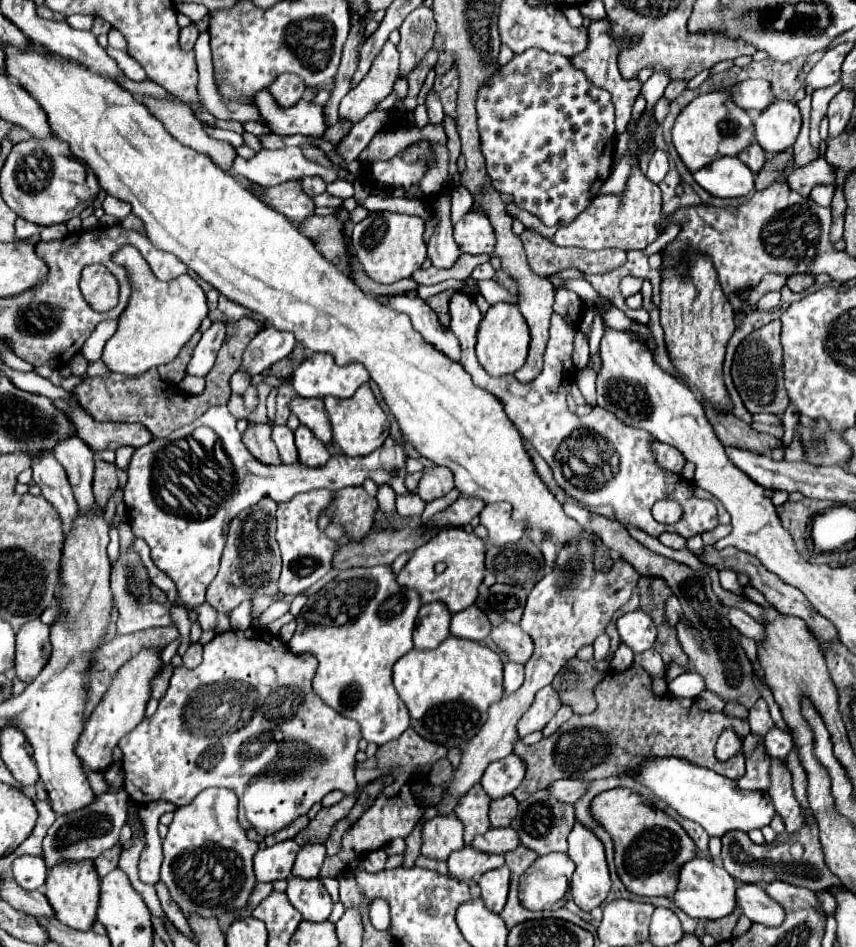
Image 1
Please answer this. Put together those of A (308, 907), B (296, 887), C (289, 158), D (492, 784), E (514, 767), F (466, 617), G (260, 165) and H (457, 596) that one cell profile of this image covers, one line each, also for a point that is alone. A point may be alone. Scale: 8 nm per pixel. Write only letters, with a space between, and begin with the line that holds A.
A B
C G
D E
F
H

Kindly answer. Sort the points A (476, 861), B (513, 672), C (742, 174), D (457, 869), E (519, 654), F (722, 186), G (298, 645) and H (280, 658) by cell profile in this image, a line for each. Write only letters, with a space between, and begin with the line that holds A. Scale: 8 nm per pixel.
A D
B
C F
E
G
H

